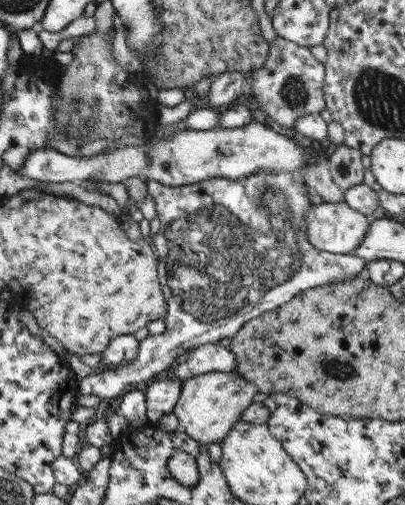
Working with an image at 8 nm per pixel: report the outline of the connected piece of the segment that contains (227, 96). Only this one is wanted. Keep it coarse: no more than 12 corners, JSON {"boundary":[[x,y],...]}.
{"boundary":[[222,72],[212,79],[207,104],[219,108],[240,99],[244,74]]}

